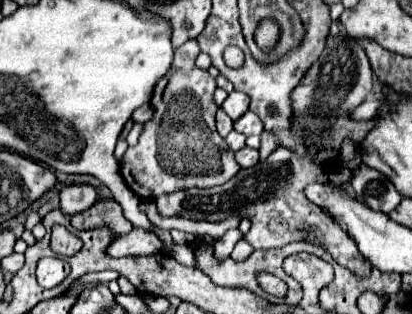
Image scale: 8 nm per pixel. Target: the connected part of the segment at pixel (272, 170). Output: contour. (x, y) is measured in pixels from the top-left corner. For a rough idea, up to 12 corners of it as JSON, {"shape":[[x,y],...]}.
{"shape":[[279,147],[211,189],[155,199],[163,217],[261,229],[265,249],[309,241],[355,277],[371,267],[305,187],[327,181]]}

